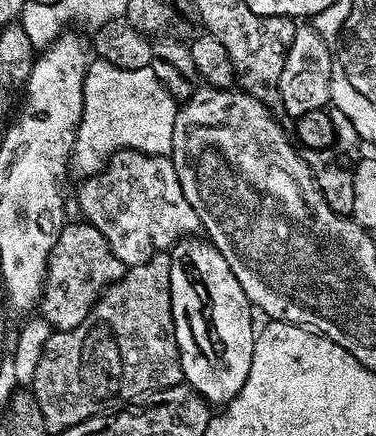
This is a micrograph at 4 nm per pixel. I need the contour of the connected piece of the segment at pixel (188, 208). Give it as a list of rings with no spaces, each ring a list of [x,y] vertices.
[[[126,149],[124,151],[116,151],[107,161],[106,167],[98,171],[95,175],[86,176],[82,180],[83,183],[79,187],[79,209],[83,213],[82,218],[86,222],[91,223],[101,233],[101,237],[105,237],[105,241],[109,241],[109,249],[113,249],[113,253],[123,262],[124,268],[136,267],[145,261],[149,261],[149,257],[160,253],[170,252],[171,248],[184,237],[191,237],[200,230],[199,218],[193,209],[193,205],[189,205],[189,201],[185,201],[185,193],[181,189],[181,181],[177,181],[177,169],[173,165],[171,158],[165,155],[147,155],[143,151],[133,151]]]

